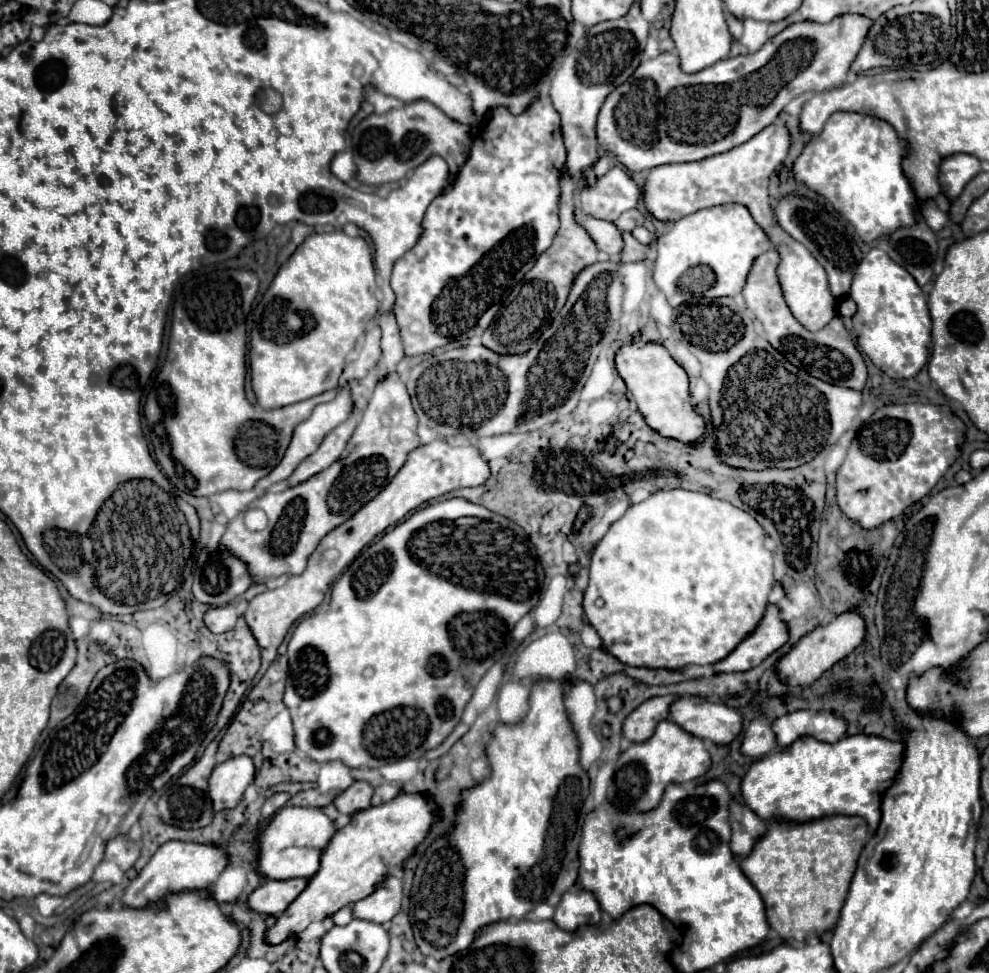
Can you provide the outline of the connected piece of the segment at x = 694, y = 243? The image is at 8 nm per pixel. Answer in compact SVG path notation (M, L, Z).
M740 204L712 206L706 210L698 210L690 216L684 216L678 222L674 222L668 232L658 236L656 246L658 256L654 262L654 282L664 292L664 296L672 306L690 300L690 296L696 296L696 292L710 298L740 294L754 258L772 248L766 232L752 220L750 212Z

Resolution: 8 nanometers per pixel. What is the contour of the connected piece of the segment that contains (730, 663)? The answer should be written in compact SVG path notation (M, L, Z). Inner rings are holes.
M768 604L766 614L758 624L758 628L746 640L742 640L732 654L714 664L714 668L718 672L750 670L786 642L788 642L788 628L780 618L780 610L774 604Z

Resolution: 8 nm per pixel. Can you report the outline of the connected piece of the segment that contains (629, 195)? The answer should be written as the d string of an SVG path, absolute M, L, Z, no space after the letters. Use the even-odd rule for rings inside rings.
M620 166L608 170L594 188L580 190L580 206L586 214L602 220L616 220L622 212L634 208L640 200L640 188Z

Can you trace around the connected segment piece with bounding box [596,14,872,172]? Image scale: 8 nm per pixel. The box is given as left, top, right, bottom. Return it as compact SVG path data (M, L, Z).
M842 14L828 24L798 22L784 28L774 38L770 38L758 52L720 60L714 66L708 66L696 74L684 74L678 66L678 56L672 52L662 52L656 58L642 62L634 70L632 78L620 84L606 98L596 120L596 138L600 142L600 148L614 154L616 160L622 166L626 166L630 172L642 172L670 162L694 162L714 154L728 152L750 140L768 124L772 124L778 118L780 110L792 98L804 92L824 92L840 88L846 82L850 64L856 60L856 54L860 52L860 46L864 44L870 26L872 18L864 18L860 14Z

